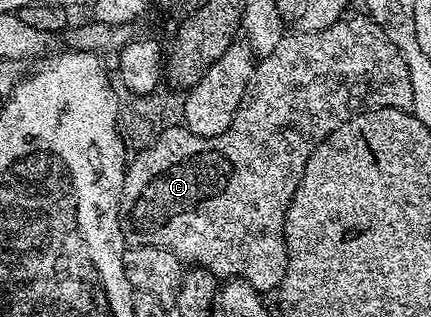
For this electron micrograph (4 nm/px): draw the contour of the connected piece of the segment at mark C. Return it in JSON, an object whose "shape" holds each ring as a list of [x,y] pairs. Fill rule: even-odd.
{"shape":[[[345,16],[340,18],[330,28],[325,30],[315,30],[314,32],[285,33],[284,39],[274,48],[269,55],[261,57],[255,63],[252,79],[248,85],[248,90],[244,94],[244,102],[238,108],[230,128],[213,138],[203,138],[194,132],[190,132],[183,125],[174,126],[169,130],[163,131],[158,137],[149,144],[144,150],[139,151],[127,163],[124,172],[124,183],[120,193],[120,227],[122,236],[128,246],[157,246],[166,248],[179,256],[180,261],[185,264],[191,264],[193,267],[208,270],[216,275],[220,280],[239,280],[249,282],[258,292],[264,290],[275,291],[279,287],[282,276],[286,276],[286,244],[284,243],[284,213],[288,210],[290,200],[300,183],[302,172],[306,168],[306,160],[312,155],[312,150],[322,140],[326,140],[331,134],[339,128],[345,118],[349,117],[353,109],[352,98],[364,102],[365,107],[375,108],[377,106],[393,106],[399,110],[411,111],[412,109],[412,85],[410,84],[410,72],[402,52],[382,32],[382,28],[371,18],[361,16],[361,18],[351,18]]]}

